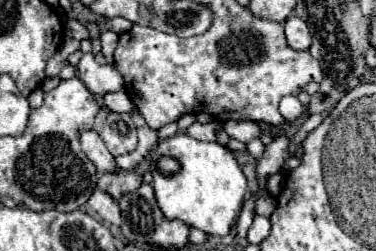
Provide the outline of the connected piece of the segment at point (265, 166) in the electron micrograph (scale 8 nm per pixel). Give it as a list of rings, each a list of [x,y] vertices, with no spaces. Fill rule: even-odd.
[[[276,137],[270,145],[266,145],[266,153],[262,155],[262,159],[256,165],[256,177],[266,179],[266,177],[280,173],[284,161],[286,161],[286,147],[288,147],[286,137]]]

